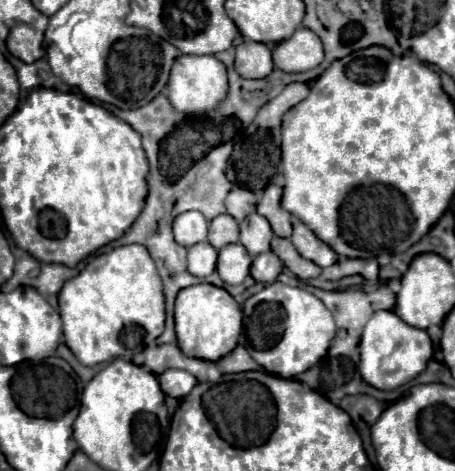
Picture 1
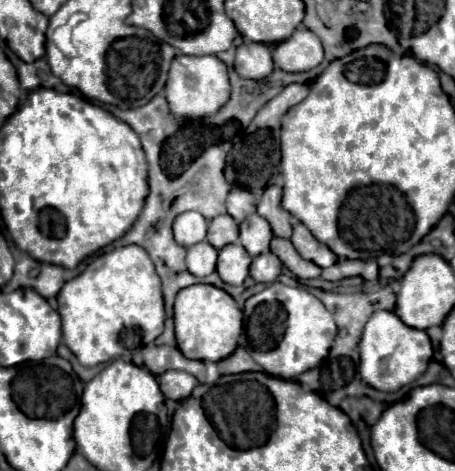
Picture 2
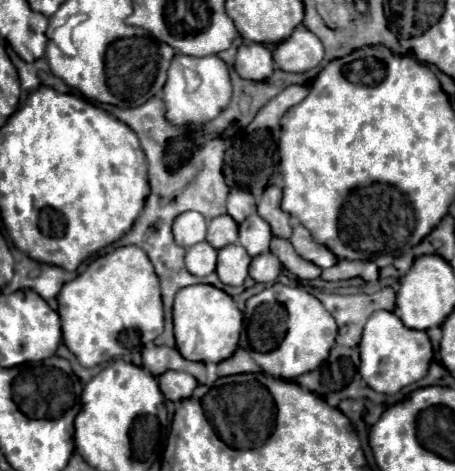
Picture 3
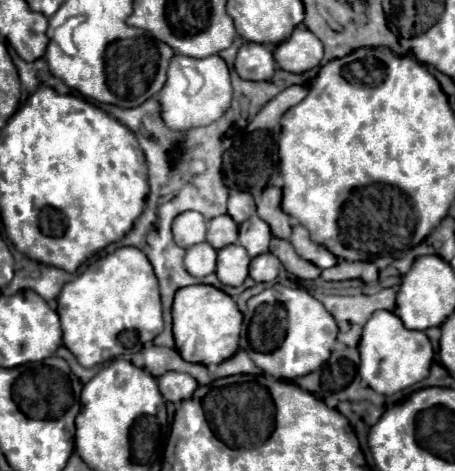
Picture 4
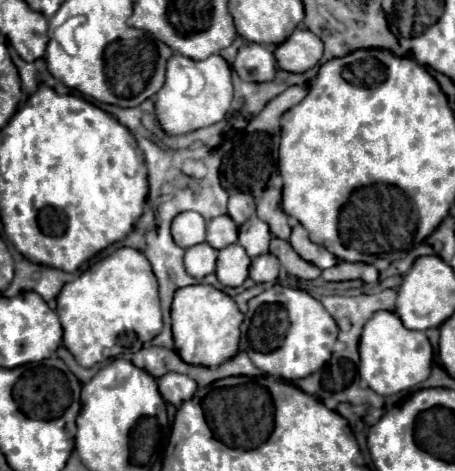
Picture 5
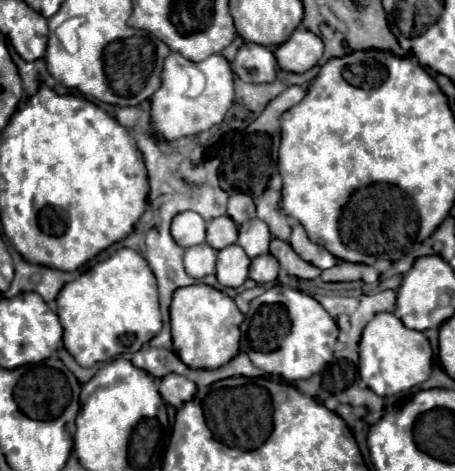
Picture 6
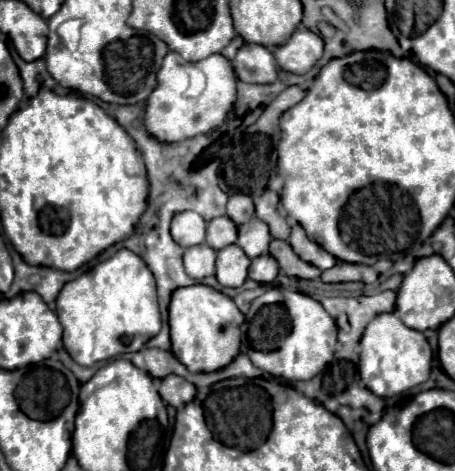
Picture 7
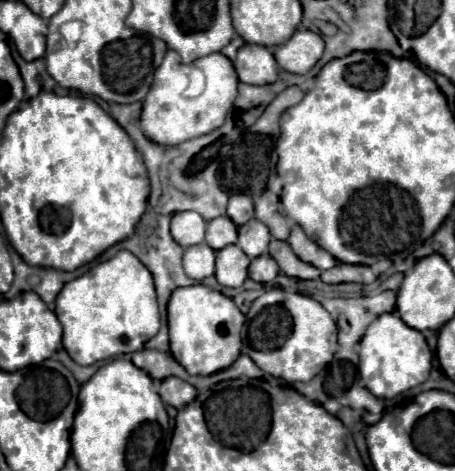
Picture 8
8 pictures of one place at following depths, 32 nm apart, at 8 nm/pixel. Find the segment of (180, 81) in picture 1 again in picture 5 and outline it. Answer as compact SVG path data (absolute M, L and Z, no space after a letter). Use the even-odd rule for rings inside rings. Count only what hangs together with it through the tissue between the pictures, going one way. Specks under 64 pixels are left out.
M174 54L168 60L166 82L160 88L160 92L156 94L156 116L158 116L160 126L168 134L186 134L186 132L192 132L198 128L212 126L214 122L220 122L226 116L226 112L230 110L230 104L232 104L232 78L230 78L230 66L222 56L216 54L206 60L188 60L180 54ZM178 68L196 68L204 76L204 86L196 96L190 94L188 84L176 82Z

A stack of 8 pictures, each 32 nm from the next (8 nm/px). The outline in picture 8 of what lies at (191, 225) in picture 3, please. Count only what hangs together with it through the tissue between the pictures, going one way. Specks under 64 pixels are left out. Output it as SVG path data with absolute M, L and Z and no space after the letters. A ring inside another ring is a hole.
M178 212L172 218L172 226L170 226L172 238L182 248L202 244L204 242L204 230L206 230L206 222L198 212Z

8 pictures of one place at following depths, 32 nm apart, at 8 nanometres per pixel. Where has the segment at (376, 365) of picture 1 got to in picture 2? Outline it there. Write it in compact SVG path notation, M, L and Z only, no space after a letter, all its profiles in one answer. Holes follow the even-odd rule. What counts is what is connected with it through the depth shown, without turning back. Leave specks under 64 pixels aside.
M376 310L364 326L360 340L358 372L366 384L380 392L396 392L398 388L420 378L432 358L432 342L424 330L406 326L394 312Z

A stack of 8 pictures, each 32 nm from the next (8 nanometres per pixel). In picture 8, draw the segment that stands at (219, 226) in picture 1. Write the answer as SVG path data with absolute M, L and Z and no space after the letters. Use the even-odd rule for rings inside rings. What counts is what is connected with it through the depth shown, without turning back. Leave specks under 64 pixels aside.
M228 216L214 218L206 224L206 244L212 250L220 250L236 242L236 224L228 220Z

